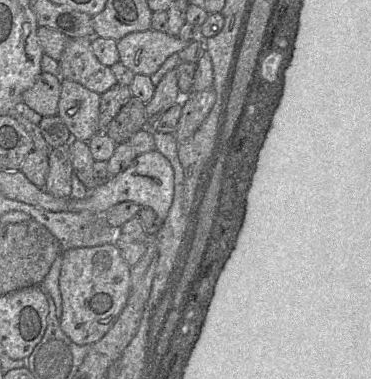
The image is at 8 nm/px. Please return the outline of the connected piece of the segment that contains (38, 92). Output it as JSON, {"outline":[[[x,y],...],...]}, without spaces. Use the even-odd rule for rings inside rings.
{"outline":[[[41,72],[34,84],[21,95],[21,102],[42,117],[56,116],[60,98],[61,78]]]}

